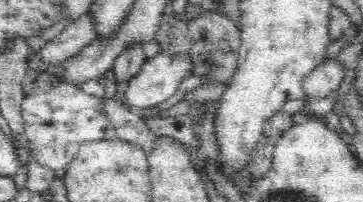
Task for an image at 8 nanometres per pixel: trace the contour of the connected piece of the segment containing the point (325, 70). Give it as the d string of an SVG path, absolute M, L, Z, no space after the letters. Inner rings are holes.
M326 58L320 66L307 75L303 89L310 98L319 99L331 97L345 77L342 65L335 59Z

